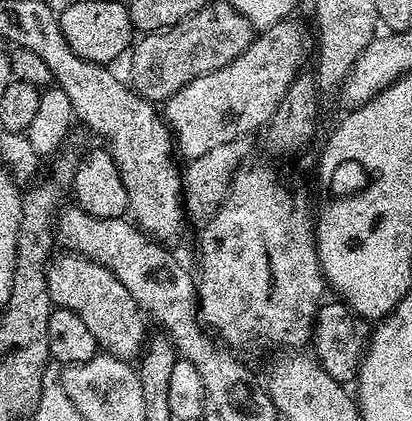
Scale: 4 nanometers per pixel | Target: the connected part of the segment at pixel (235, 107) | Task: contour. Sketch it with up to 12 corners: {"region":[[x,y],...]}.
{"region":[[289,17],[163,104],[185,160],[259,132],[305,66]]}

